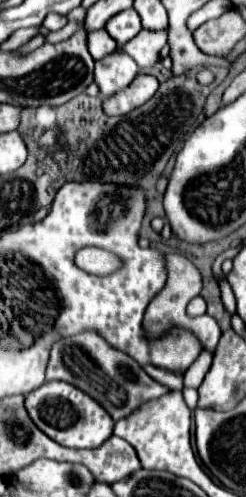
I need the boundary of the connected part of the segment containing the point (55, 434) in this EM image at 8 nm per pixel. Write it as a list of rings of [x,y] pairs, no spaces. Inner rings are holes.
[[[44,382],[40,388],[32,390],[24,402],[32,422],[54,442],[68,448],[96,448],[108,436],[112,436],[114,420],[96,404],[86,392],[66,382]]]

